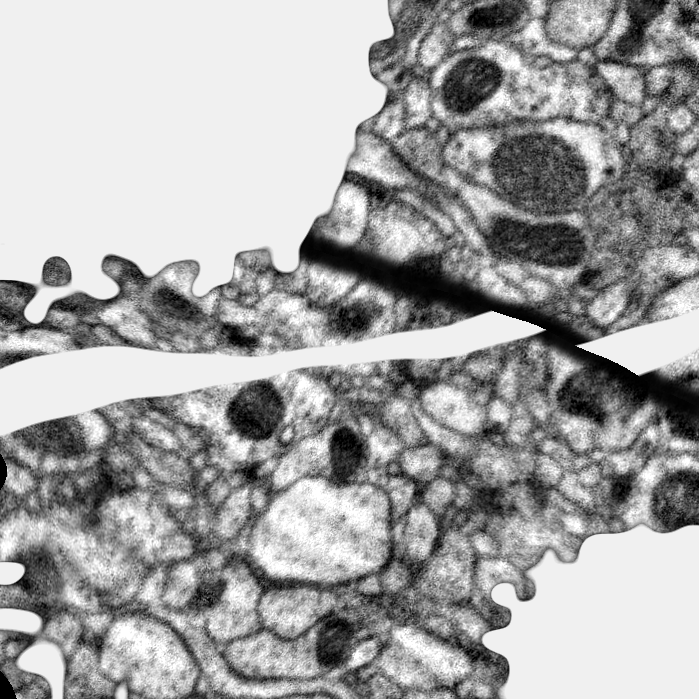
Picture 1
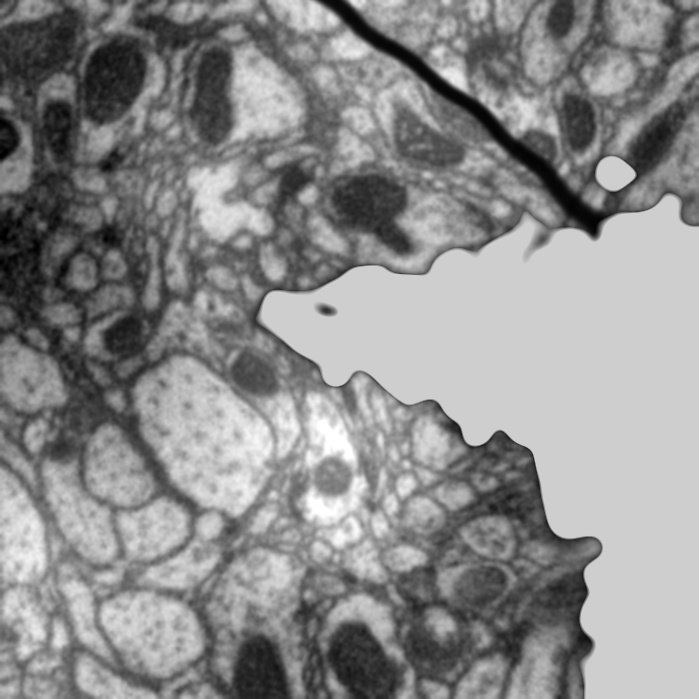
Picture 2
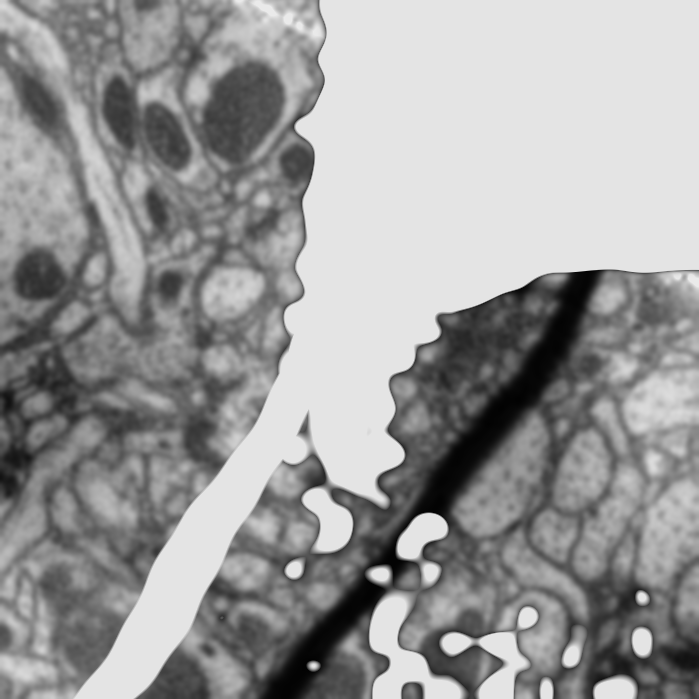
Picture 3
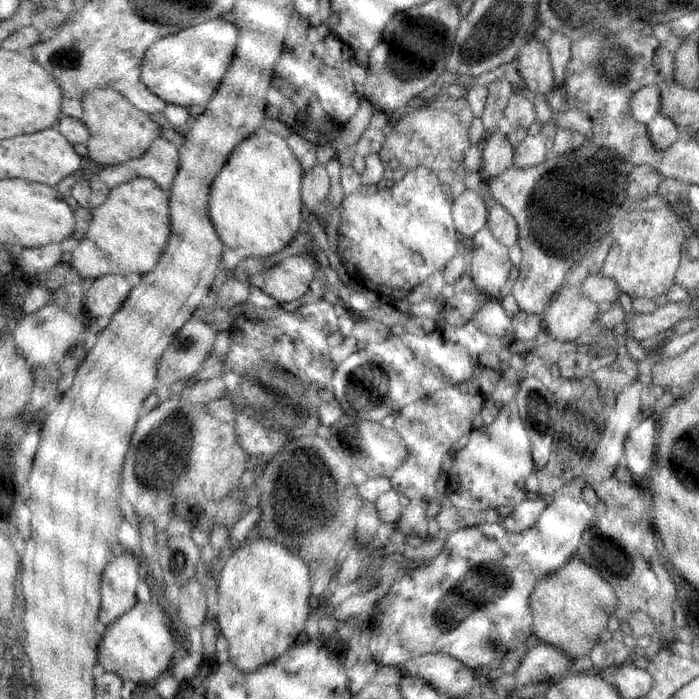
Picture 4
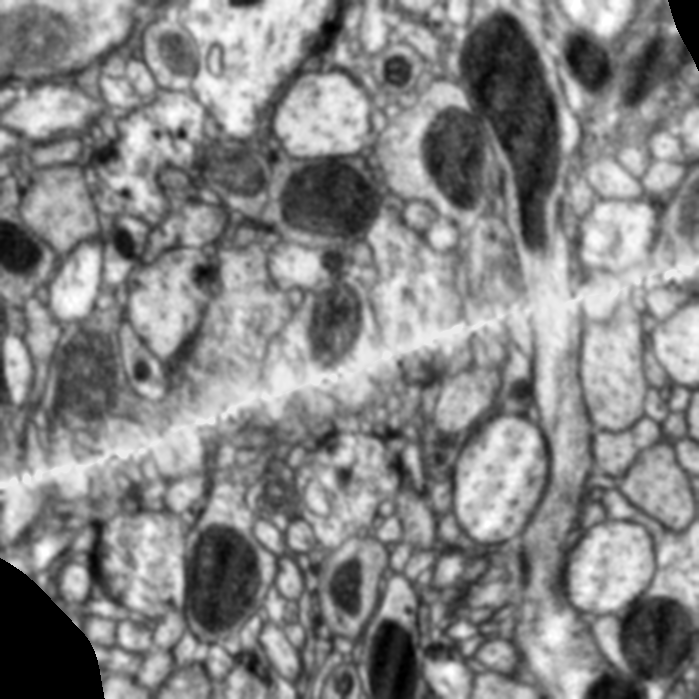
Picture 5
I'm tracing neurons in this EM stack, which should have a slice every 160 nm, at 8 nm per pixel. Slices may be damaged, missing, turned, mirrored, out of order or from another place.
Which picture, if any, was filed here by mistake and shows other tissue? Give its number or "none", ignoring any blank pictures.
none

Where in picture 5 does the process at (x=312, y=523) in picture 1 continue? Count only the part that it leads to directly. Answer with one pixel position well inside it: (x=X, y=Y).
(x=499, y=471)

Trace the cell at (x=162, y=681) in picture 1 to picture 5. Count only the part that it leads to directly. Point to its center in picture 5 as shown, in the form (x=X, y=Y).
(x=612, y=567)

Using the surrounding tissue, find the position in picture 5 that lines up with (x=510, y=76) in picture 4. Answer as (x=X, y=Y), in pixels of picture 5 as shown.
(x=317, y=659)

